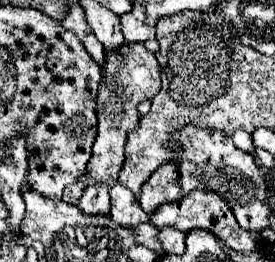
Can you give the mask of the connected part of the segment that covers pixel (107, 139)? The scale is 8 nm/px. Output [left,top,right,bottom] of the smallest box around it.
[88,43,160,187]

